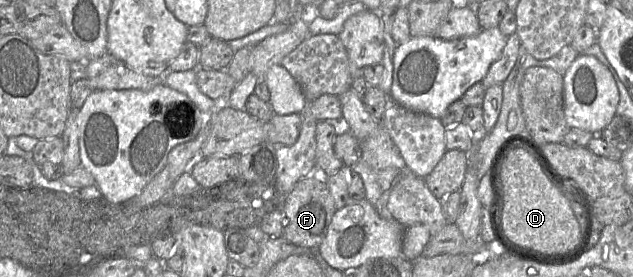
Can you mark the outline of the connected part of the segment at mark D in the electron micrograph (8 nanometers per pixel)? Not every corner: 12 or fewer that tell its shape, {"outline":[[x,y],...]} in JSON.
{"outline":[[525,148],[498,169],[504,235],[527,252],[578,248],[585,204]]}

